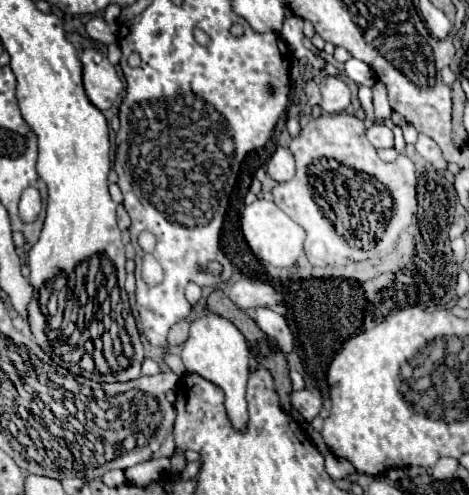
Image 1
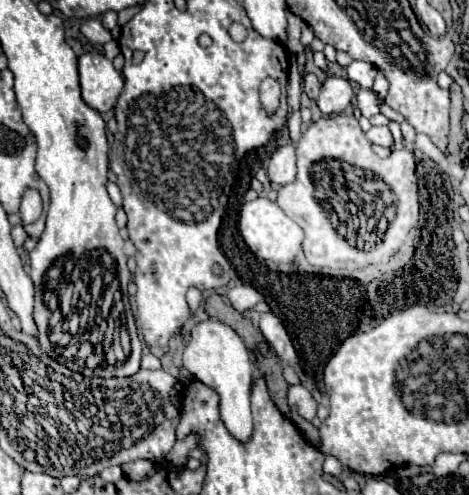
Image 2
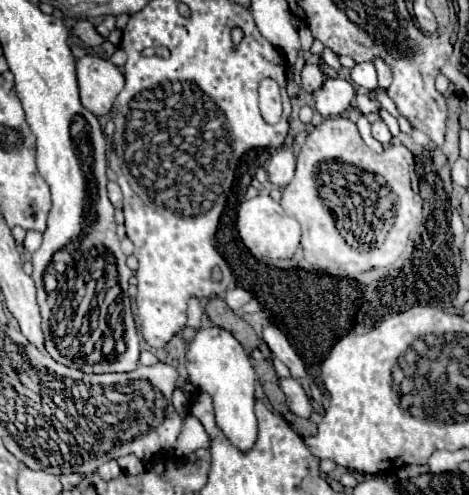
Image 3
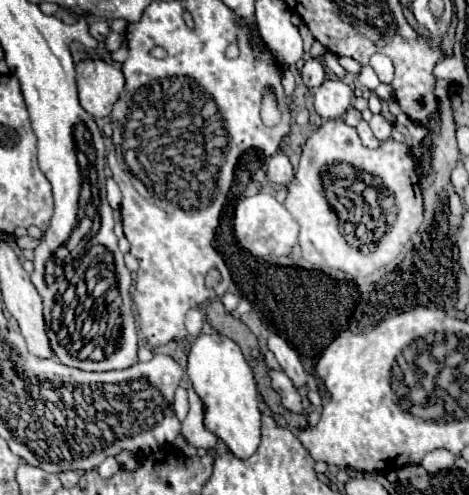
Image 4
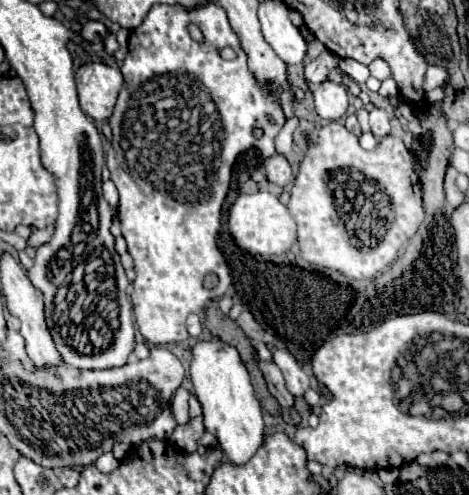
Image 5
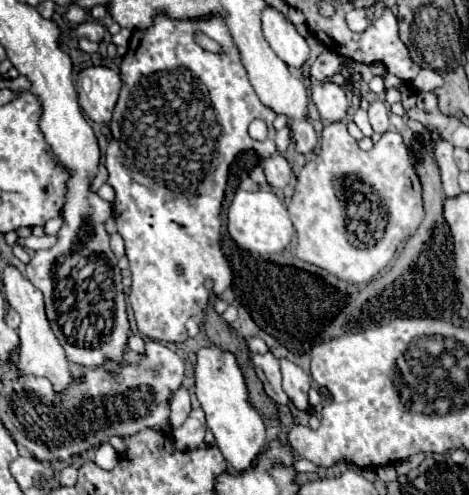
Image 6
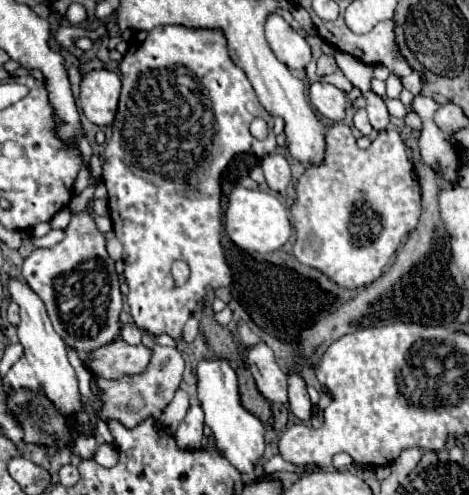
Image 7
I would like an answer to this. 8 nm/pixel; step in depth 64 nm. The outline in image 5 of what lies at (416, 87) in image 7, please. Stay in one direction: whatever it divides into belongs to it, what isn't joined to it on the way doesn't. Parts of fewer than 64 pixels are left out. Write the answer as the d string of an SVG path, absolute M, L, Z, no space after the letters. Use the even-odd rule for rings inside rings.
M432 66L428 72L426 72L426 90L434 90L436 86L442 86L442 82L448 80L448 68L446 66Z

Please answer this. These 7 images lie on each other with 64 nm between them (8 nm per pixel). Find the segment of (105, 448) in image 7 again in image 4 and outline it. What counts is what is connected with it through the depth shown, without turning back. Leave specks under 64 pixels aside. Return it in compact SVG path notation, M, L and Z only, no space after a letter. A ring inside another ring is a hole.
M106 458L106 460L98 466L98 474L100 474L100 476L104 476L104 478L114 476L118 470L120 470L120 466L118 466L118 462L116 462L114 458Z

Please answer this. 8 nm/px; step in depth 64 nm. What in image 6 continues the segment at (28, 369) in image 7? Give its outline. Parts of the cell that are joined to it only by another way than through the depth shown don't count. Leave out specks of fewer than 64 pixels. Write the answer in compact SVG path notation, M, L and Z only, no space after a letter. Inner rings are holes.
M8 264L2 272L2 284L4 284L4 296L8 300L8 304L20 314L22 318L22 324L18 328L18 334L20 334L20 362L18 362L18 368L24 372L24 374L38 374L38 376L46 376L56 390L64 390L70 380L72 380L72 370L70 370L70 364L64 356L64 348L60 346L60 342L56 340L54 332L50 330L50 324L46 320L46 314L44 314L44 300L42 300L42 292L28 280L22 276L22 272Z

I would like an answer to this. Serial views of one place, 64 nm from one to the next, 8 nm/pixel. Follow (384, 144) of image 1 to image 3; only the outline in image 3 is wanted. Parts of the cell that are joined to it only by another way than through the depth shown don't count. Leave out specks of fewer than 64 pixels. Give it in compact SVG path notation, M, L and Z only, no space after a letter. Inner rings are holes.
M374 122L374 124L372 124L372 136L374 136L380 144L384 144L384 146L388 146L388 144L392 142L392 134L390 134L386 122Z

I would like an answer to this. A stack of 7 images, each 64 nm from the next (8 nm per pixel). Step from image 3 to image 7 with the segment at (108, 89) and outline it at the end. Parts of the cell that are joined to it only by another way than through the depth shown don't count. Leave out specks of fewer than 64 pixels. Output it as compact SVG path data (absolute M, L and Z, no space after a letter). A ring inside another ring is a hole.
M92 70L80 82L80 108L98 126L110 126L120 96L120 76L110 70Z

